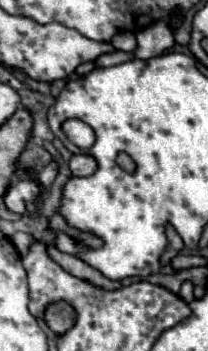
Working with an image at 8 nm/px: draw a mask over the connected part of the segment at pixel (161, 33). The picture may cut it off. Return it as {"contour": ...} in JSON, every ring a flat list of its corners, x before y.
{"contour":[[152,24,150,28,144,28,142,32,136,34,138,40,138,48,136,48,136,56,146,60,150,56,160,56,164,50,174,46,174,40,170,40,170,32,166,32,166,28,162,28,162,24]]}

